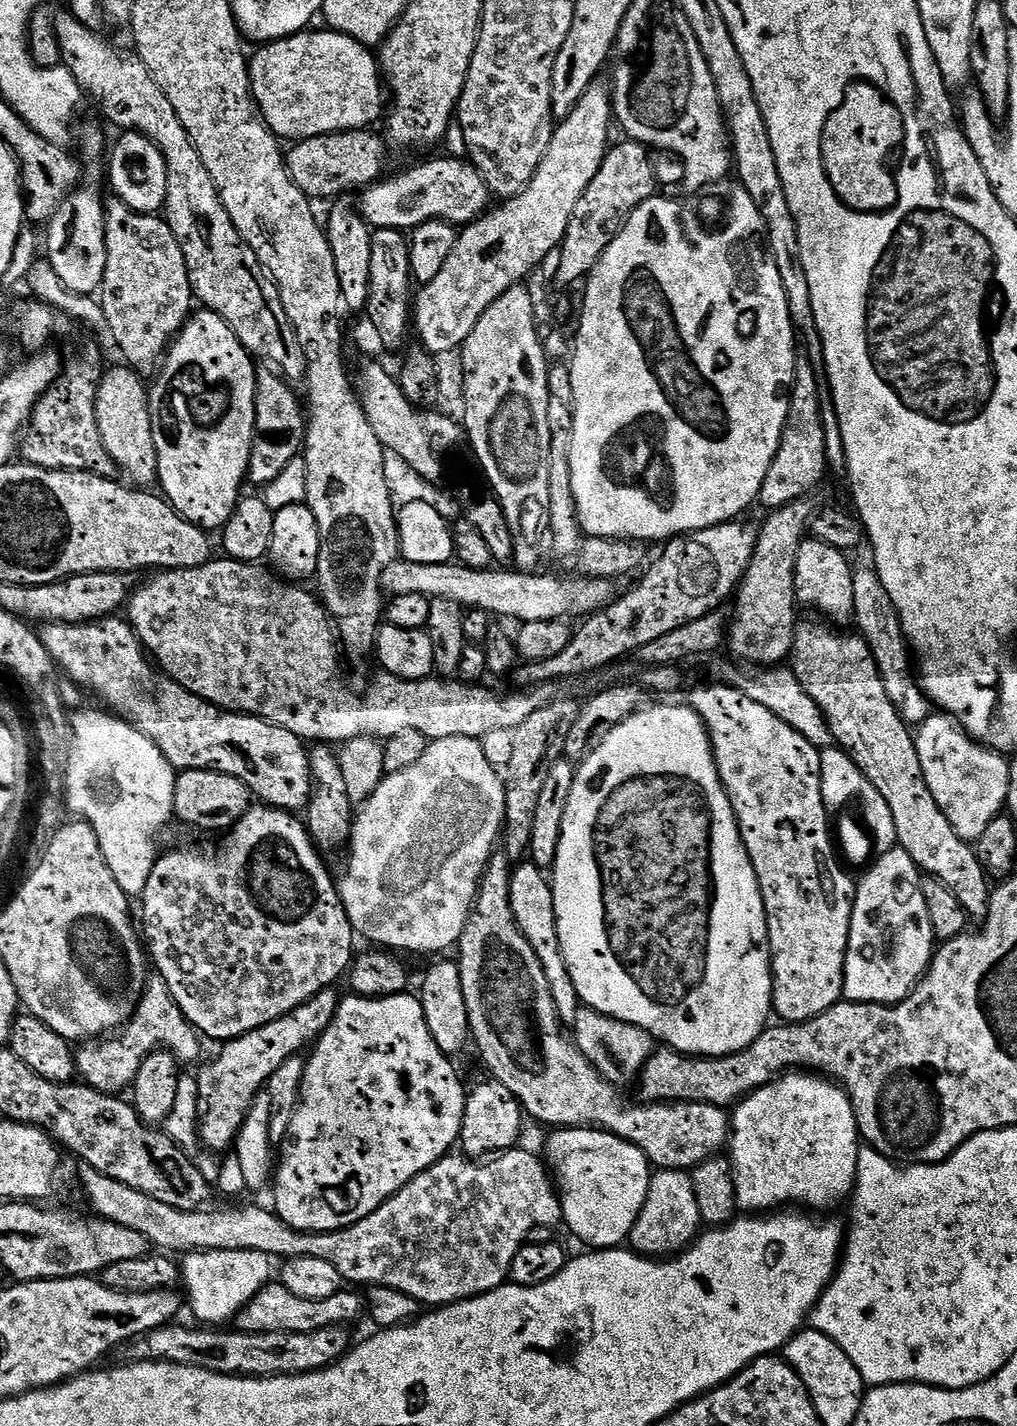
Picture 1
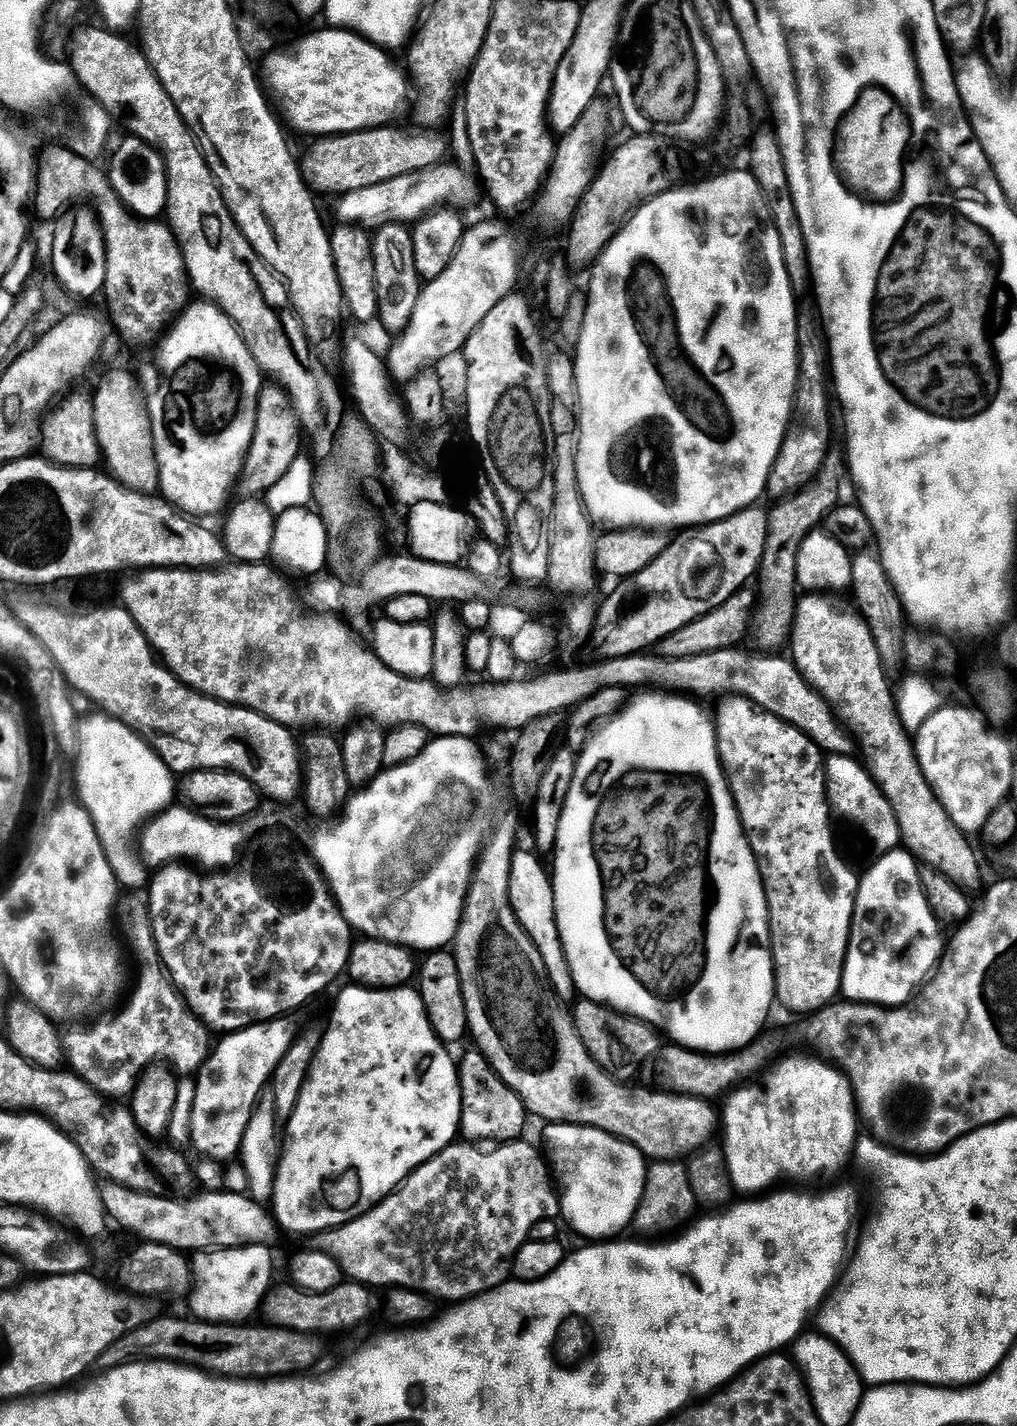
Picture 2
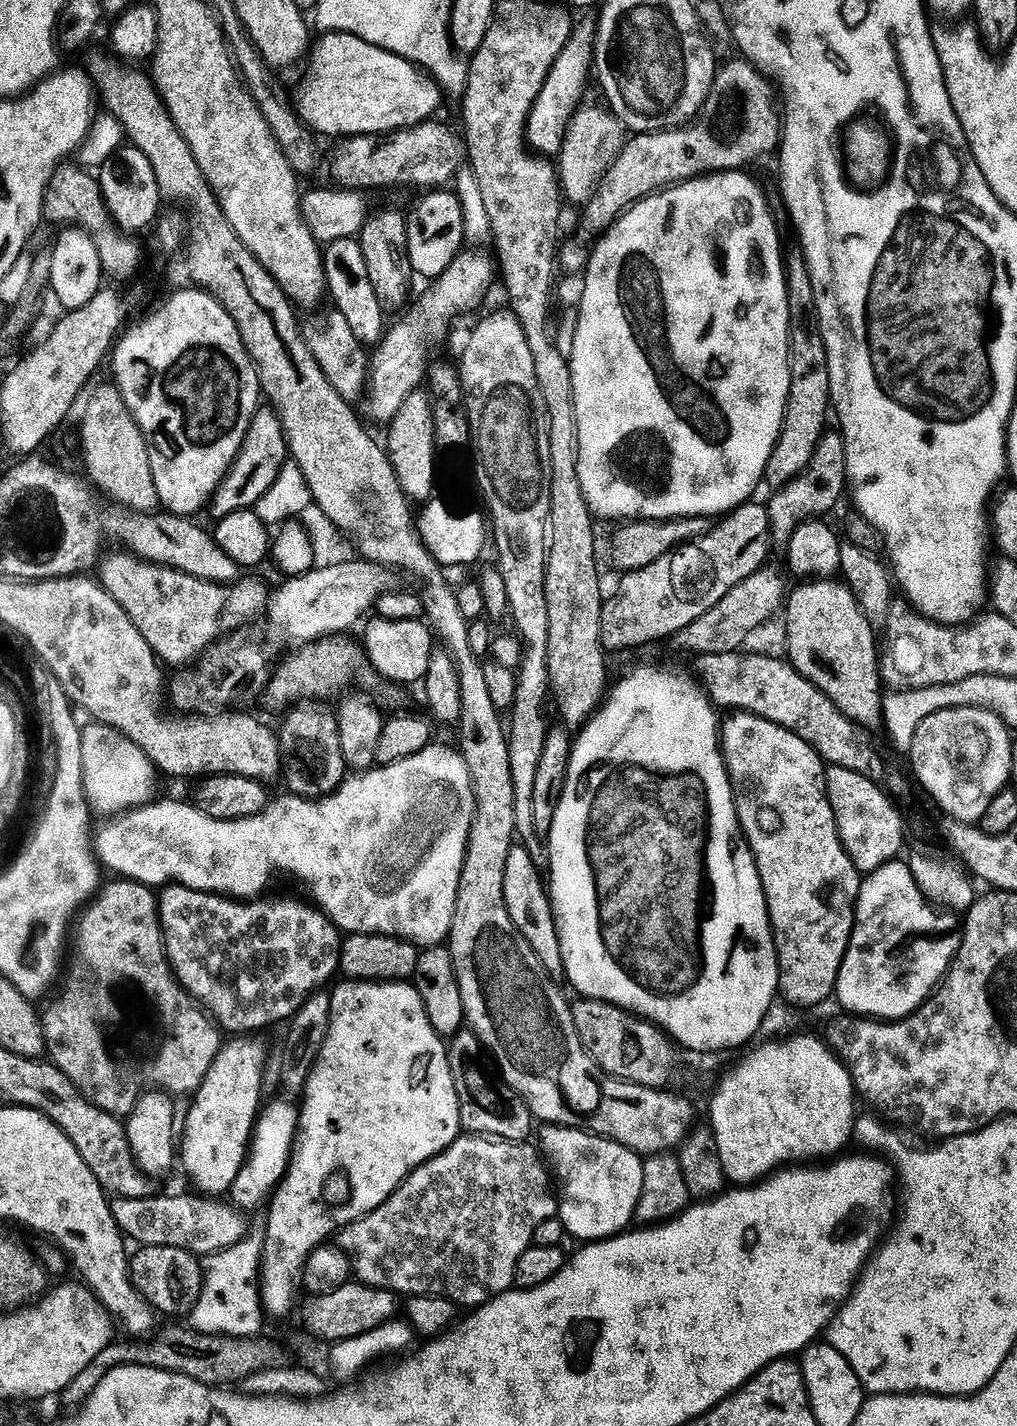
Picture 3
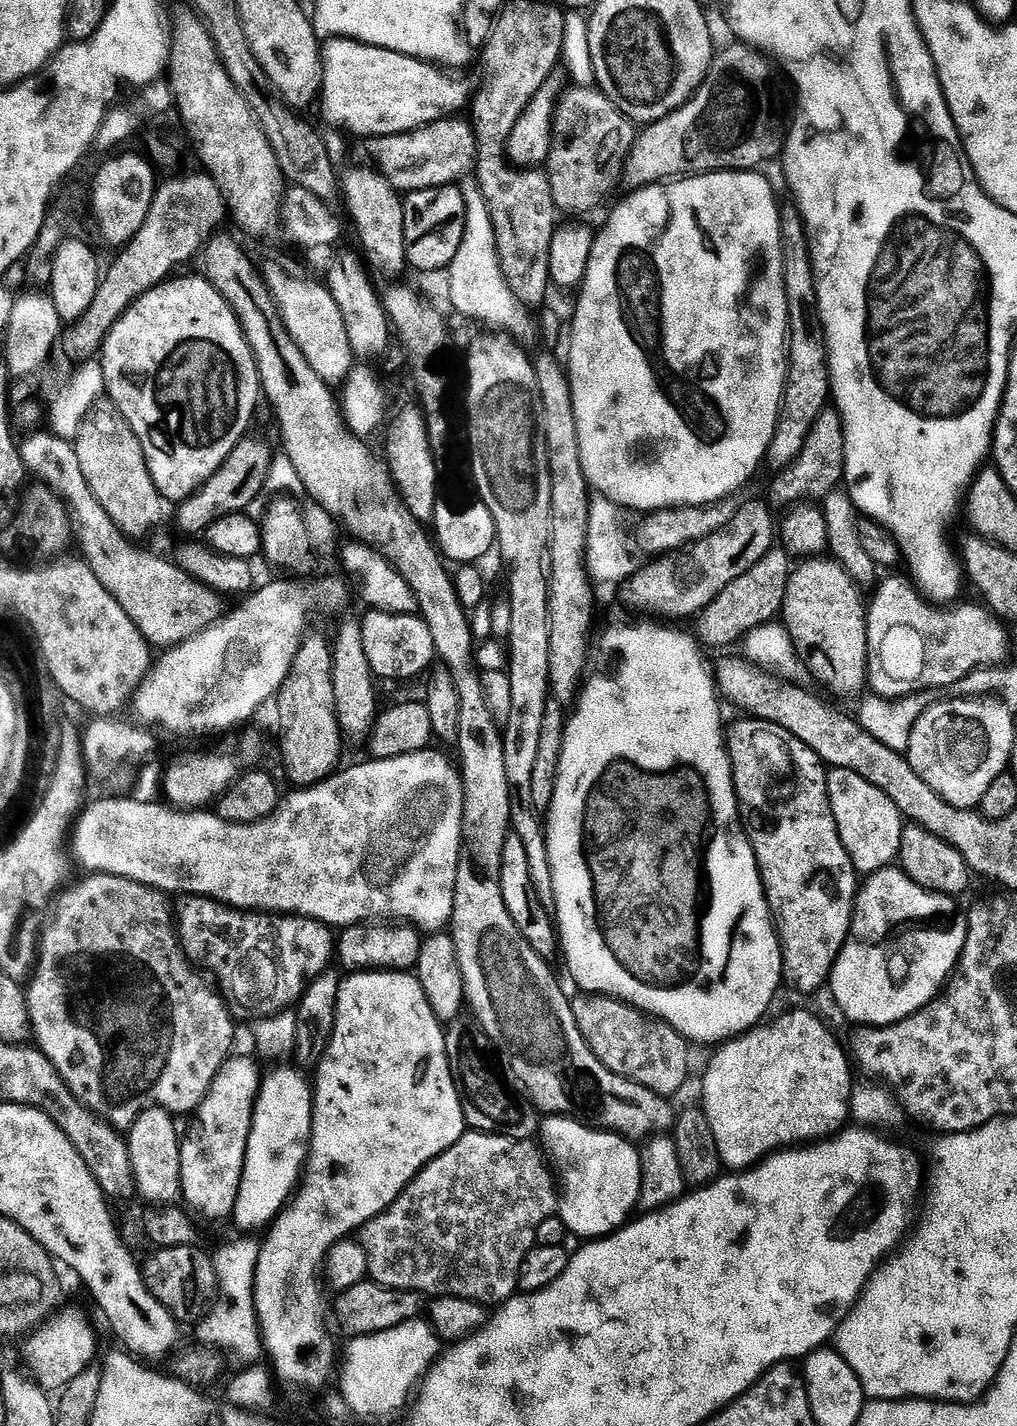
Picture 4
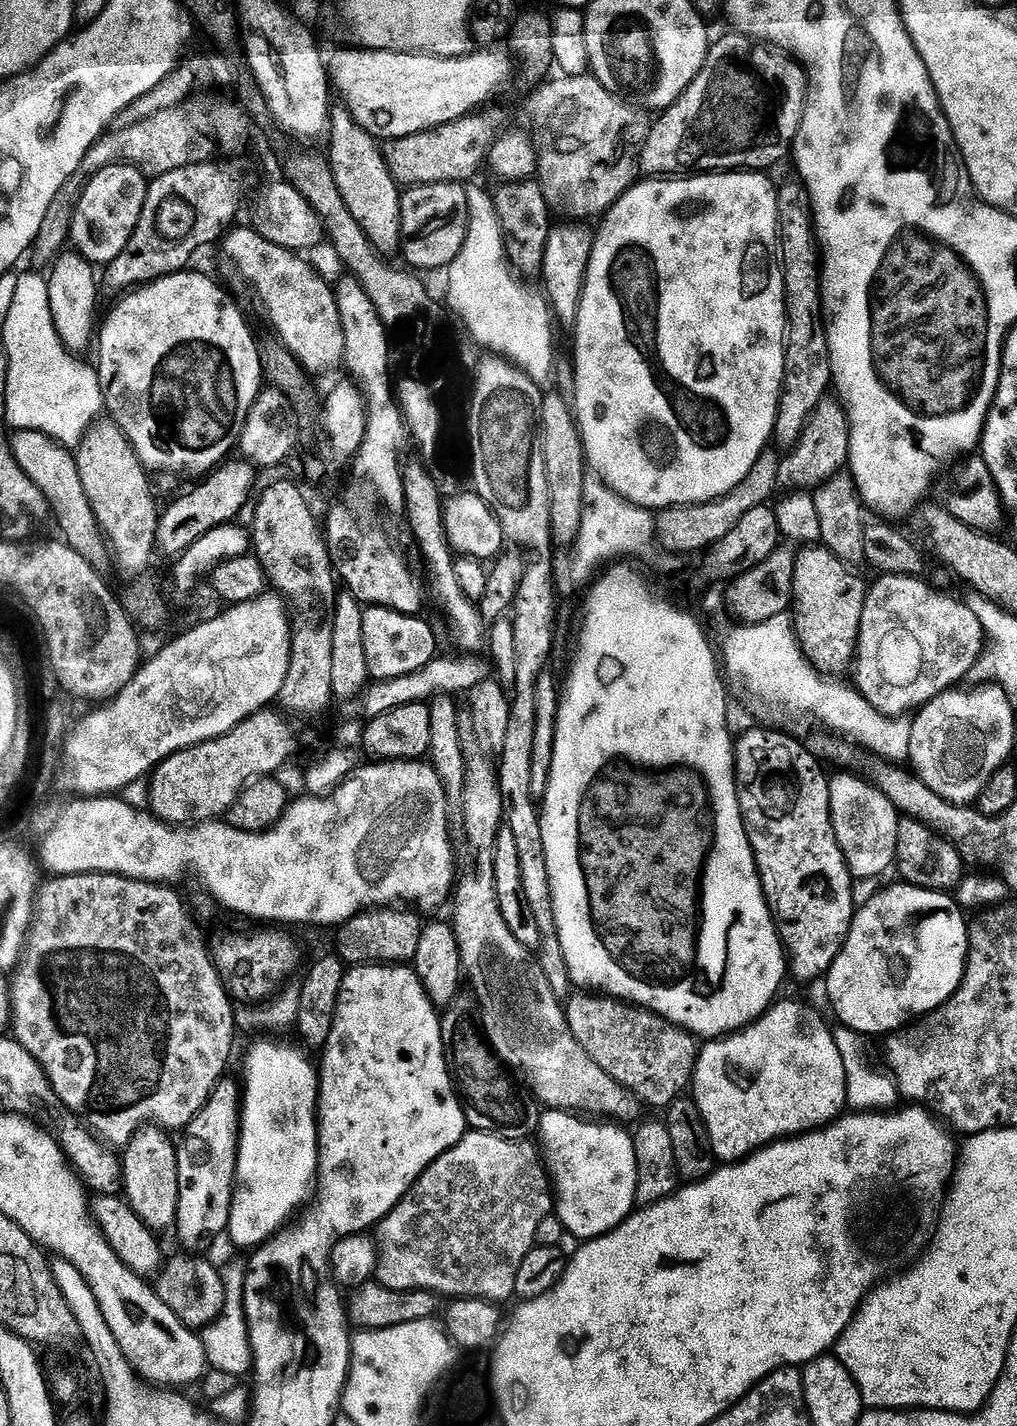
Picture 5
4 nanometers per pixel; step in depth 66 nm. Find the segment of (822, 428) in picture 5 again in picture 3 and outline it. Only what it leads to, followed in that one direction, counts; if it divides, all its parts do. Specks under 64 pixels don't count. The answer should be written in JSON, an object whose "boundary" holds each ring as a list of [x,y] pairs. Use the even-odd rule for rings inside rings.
{"boundary":[[[825,431],[818,442],[805,468],[783,488],[775,489],[771,493],[772,501],[767,501],[766,507],[771,522],[771,539],[780,546],[787,546],[797,525],[801,524],[813,514],[828,512],[840,500],[840,495],[846,489],[848,467],[846,466],[846,440],[843,431]]]}

